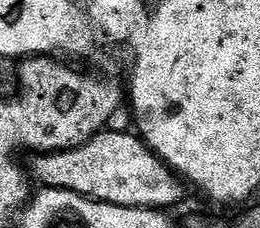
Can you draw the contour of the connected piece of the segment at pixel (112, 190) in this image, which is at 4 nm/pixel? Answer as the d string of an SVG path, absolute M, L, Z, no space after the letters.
M99 131L84 145L73 147L70 151L47 151L33 156L28 163L28 171L35 184L43 188L54 187L57 191L71 191L83 195L85 199L95 199L101 203L111 203L121 207L148 207L151 209L170 209L185 197L187 188L183 180L175 175L145 143L134 133Z

